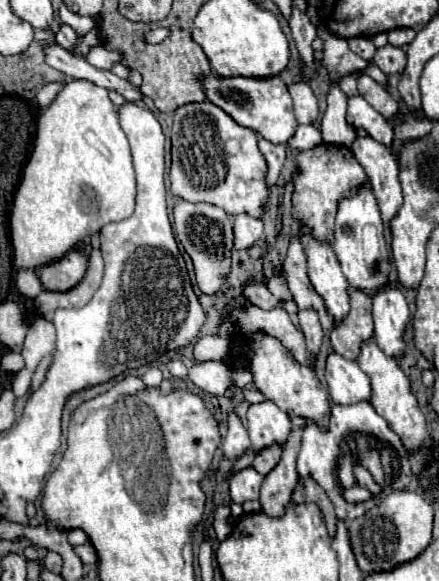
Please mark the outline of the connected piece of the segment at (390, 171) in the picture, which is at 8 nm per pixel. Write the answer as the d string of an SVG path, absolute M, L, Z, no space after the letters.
M357 136L349 148L367 172L383 214L383 222L389 226L389 220L397 214L397 208L401 208L401 184L397 184L399 168L395 156L385 144L373 140L371 136Z

